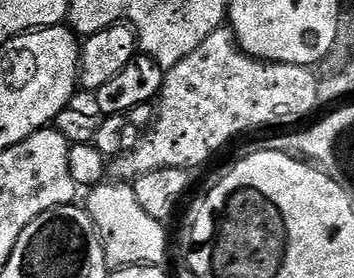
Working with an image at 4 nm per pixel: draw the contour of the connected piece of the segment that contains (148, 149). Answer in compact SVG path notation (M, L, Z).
M230 26L218 27L216 31L209 33L209 37L197 49L193 49L193 53L189 53L189 57L173 65L164 74L163 89L157 100L159 120L156 121L155 128L154 123L150 128L151 135L144 134L134 151L114 160L114 174L116 171L120 180L131 181L145 173L166 167L196 169L214 151L221 150L234 135L239 135L242 131L251 131L254 127L275 127L278 123L302 124L302 119L313 114L319 103L319 85L321 86L320 76L312 68L255 59L252 55L245 54Z

